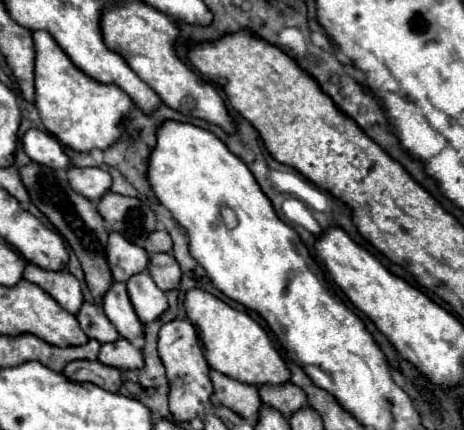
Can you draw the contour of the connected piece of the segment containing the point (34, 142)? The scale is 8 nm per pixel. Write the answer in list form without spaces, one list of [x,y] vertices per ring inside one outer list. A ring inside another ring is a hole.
[[[29,129],[23,135],[23,149],[31,157],[31,161],[37,161],[41,165],[47,165],[53,169],[71,167],[71,159],[65,155],[61,143],[53,135],[41,129]]]

